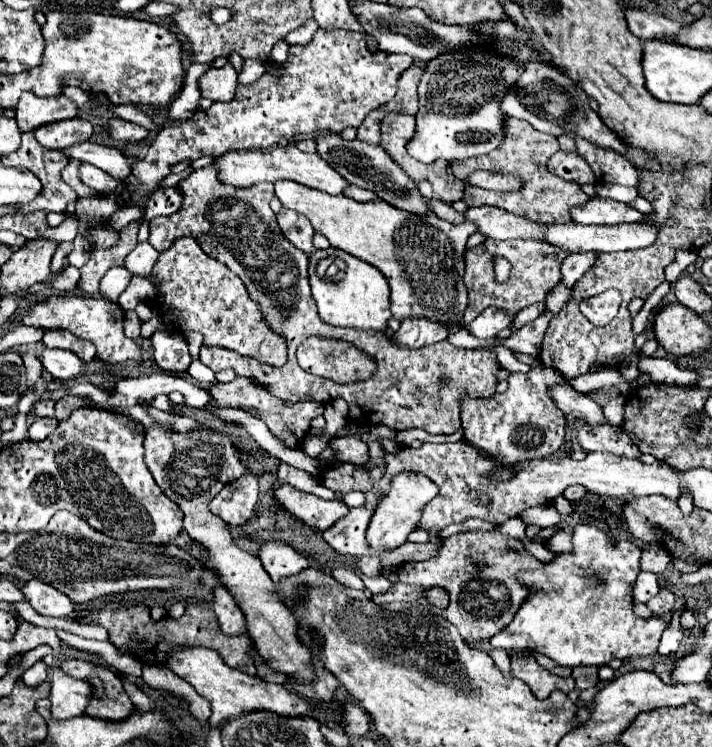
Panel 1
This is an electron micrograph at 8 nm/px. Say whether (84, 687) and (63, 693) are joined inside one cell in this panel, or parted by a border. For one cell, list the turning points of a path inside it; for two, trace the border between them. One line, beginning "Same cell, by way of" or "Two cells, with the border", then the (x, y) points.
Same cell, by way of (64, 692)

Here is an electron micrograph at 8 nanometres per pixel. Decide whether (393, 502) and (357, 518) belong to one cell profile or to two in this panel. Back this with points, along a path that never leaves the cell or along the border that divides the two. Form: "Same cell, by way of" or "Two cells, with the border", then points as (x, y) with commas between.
Two cells, with the border (356, 561), (365, 556), (373, 556), (372, 548), (366, 539), (366, 531), (380, 501)

